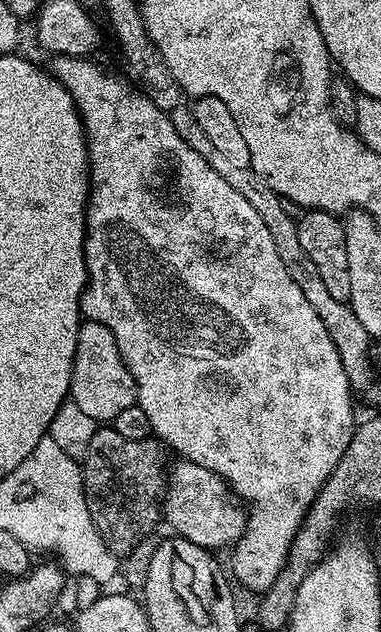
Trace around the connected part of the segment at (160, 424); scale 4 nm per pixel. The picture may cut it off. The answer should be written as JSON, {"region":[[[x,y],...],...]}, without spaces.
{"region":[[[56,55],[51,60],[50,72],[53,77],[60,80],[72,92],[72,98],[76,104],[77,111],[80,113],[80,120],[84,122],[84,132],[88,139],[90,188],[88,191],[88,218],[86,219],[86,231],[84,232],[84,254],[86,255],[86,269],[88,271],[88,288],[85,289],[80,300],[80,312],[87,320],[97,321],[106,327],[110,327],[110,331],[114,335],[114,343],[118,343],[118,351],[122,355],[122,359],[126,363],[130,375],[134,375],[136,404],[140,405],[142,411],[146,411],[146,415],[150,418],[150,427],[153,434],[159,440],[163,441],[173,454],[175,454],[174,452],[180,453],[176,455],[179,455],[183,460],[193,461],[194,463],[198,463],[198,467],[206,467],[210,471],[217,473],[222,480],[228,483],[228,488],[236,494],[237,498],[250,506],[247,510],[248,525],[244,529],[244,534],[237,539],[234,548],[231,550],[231,553],[233,553],[230,573],[237,582],[240,580],[246,588],[253,589],[256,595],[263,595],[277,579],[279,572],[282,571],[283,565],[287,561],[291,544],[294,543],[295,536],[298,535],[298,531],[303,525],[308,509],[319,495],[320,489],[330,479],[331,473],[338,467],[339,461],[351,442],[353,430],[358,425],[358,418],[356,419],[355,415],[352,414],[353,378],[349,377],[346,367],[338,355],[338,347],[334,347],[334,339],[330,339],[330,331],[326,331],[326,323],[322,323],[322,319],[318,317],[318,311],[314,311],[314,307],[310,305],[309,300],[306,299],[306,295],[302,295],[302,290],[298,287],[298,283],[294,283],[294,279],[290,279],[290,271],[286,271],[286,266],[282,263],[278,250],[274,248],[274,235],[270,235],[270,227],[266,227],[266,223],[262,223],[262,215],[258,215],[258,211],[254,211],[254,207],[250,207],[248,200],[238,191],[234,191],[234,187],[230,187],[230,183],[226,183],[226,179],[222,179],[222,175],[218,175],[218,171],[214,171],[214,167],[210,167],[210,163],[206,163],[206,159],[202,159],[202,155],[198,155],[198,151],[194,151],[194,147],[190,147],[190,143],[186,143],[182,139],[182,135],[178,135],[178,131],[174,131],[174,123],[170,123],[168,116],[143,91],[137,88],[127,76],[124,76],[124,78],[119,77],[116,73],[107,73],[102,66],[95,65],[92,59],[88,57]]]}

